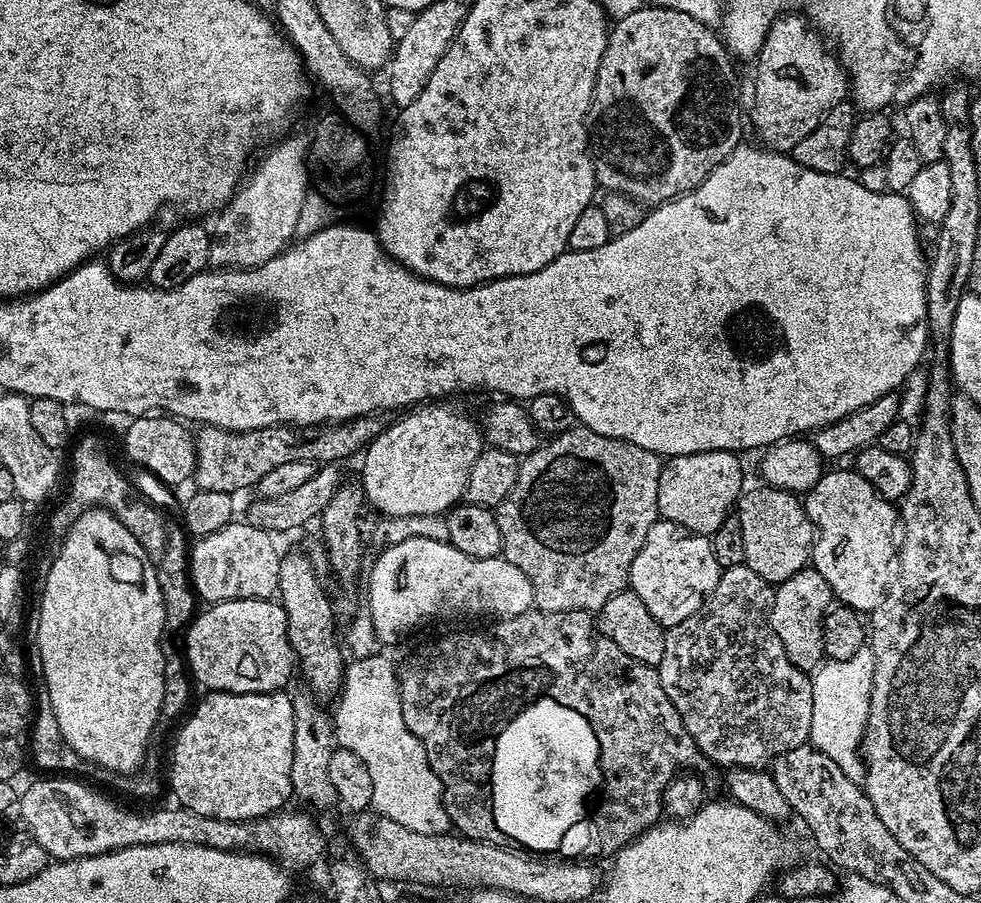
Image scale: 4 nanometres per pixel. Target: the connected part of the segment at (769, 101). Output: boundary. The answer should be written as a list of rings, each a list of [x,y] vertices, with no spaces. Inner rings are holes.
[[[785,14],[772,23],[759,54],[754,57],[755,64],[756,85],[752,88],[752,124],[760,135],[759,143],[773,152],[791,153],[792,148],[798,146],[802,138],[806,138],[806,134],[810,134],[818,125],[824,123],[825,116],[837,104],[845,103],[850,92],[847,71],[840,65],[835,51],[830,50],[824,37],[800,14]]]

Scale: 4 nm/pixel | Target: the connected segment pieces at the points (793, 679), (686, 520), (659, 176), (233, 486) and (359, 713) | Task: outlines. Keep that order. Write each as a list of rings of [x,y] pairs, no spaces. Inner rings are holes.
[[[747,564],[725,568],[718,586],[690,618],[664,633],[662,660],[658,665],[662,690],[674,702],[690,738],[709,761],[728,768],[759,768],[771,765],[783,752],[809,743],[813,713],[812,681],[809,673],[796,668],[786,654],[778,634],[772,629],[770,609],[773,585],[763,580]]]
[[[699,452],[671,457],[661,467],[658,478],[660,516],[689,534],[710,534],[718,530],[745,487],[740,460],[734,452]]]
[[[641,6],[638,10],[622,18],[621,20],[615,21],[611,25],[608,33],[608,41],[606,42],[606,50],[602,54],[602,62],[598,66],[596,71],[596,81],[594,82],[594,90],[592,91],[592,101],[588,107],[588,119],[586,121],[588,126],[588,146],[592,154],[592,165],[596,171],[596,182],[601,189],[607,190],[612,194],[619,194],[621,196],[629,196],[631,200],[635,200],[637,204],[641,206],[659,206],[661,204],[667,204],[669,200],[676,199],[677,196],[685,196],[688,192],[693,192],[703,180],[711,174],[715,168],[723,162],[729,154],[736,148],[741,147],[742,140],[740,140],[740,112],[736,109],[736,92],[732,89],[732,64],[733,61],[730,59],[728,50],[724,47],[724,43],[721,37],[717,35],[715,31],[707,24],[703,24],[701,21],[696,21],[688,14],[680,13],[676,9],[668,9],[662,7],[653,6]]]
[[[373,414],[341,421],[338,425],[325,425],[312,436],[302,435],[285,425],[260,428],[258,431],[230,432],[225,428],[203,425],[195,435],[193,483],[198,490],[239,493],[238,490],[255,487],[267,471],[283,463],[310,461],[313,464],[337,463],[363,451],[372,440],[384,431],[383,417]],[[302,436],[308,436],[306,438]]]
[[[384,654],[353,659],[344,669],[344,686],[334,707],[336,707],[334,727],[337,745],[358,754],[362,762],[366,762],[366,770],[370,770],[370,778],[374,782],[372,808],[379,815],[398,822],[398,826],[406,826],[406,830],[418,830],[418,834],[445,835],[450,825],[444,805],[444,791],[438,774],[434,774],[426,758],[426,750],[422,742],[408,729],[402,718],[400,678],[397,667],[394,664],[392,666]]]

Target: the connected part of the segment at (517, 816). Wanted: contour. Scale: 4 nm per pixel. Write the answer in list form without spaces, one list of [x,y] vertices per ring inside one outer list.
[[[536,702],[533,704],[530,710],[524,710],[519,715],[519,719],[512,724],[500,740],[499,753],[496,758],[496,768],[500,768],[500,784],[496,784],[496,815],[497,820],[500,821],[501,828],[504,828],[506,832],[512,832],[512,836],[516,836],[517,839],[522,840],[525,844],[532,844],[534,847],[534,853],[539,848],[549,848],[552,844],[556,844],[556,840],[560,839],[560,832],[564,832],[564,828],[568,824],[572,823],[574,819],[583,819],[585,815],[584,808],[588,798],[596,792],[598,786],[597,781],[597,747],[595,739],[593,739],[592,731],[590,731],[584,719],[581,719],[573,711],[568,711],[565,707],[557,707],[554,703],[541,703]]]

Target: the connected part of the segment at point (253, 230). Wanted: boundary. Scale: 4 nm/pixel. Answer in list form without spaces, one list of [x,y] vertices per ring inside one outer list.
[[[307,135],[288,136],[281,144],[275,144],[273,143],[263,153],[263,155],[265,154],[264,157],[261,155],[255,161],[254,167],[247,173],[246,179],[236,189],[232,199],[220,209],[215,217],[215,220],[217,219],[216,225],[211,225],[212,245],[210,246],[208,262],[213,269],[261,268],[263,264],[270,262],[275,256],[279,256],[285,248],[289,247],[290,241],[296,233],[298,218],[302,214],[302,206],[310,195],[310,189],[308,189],[310,164],[306,159],[310,140]]]

